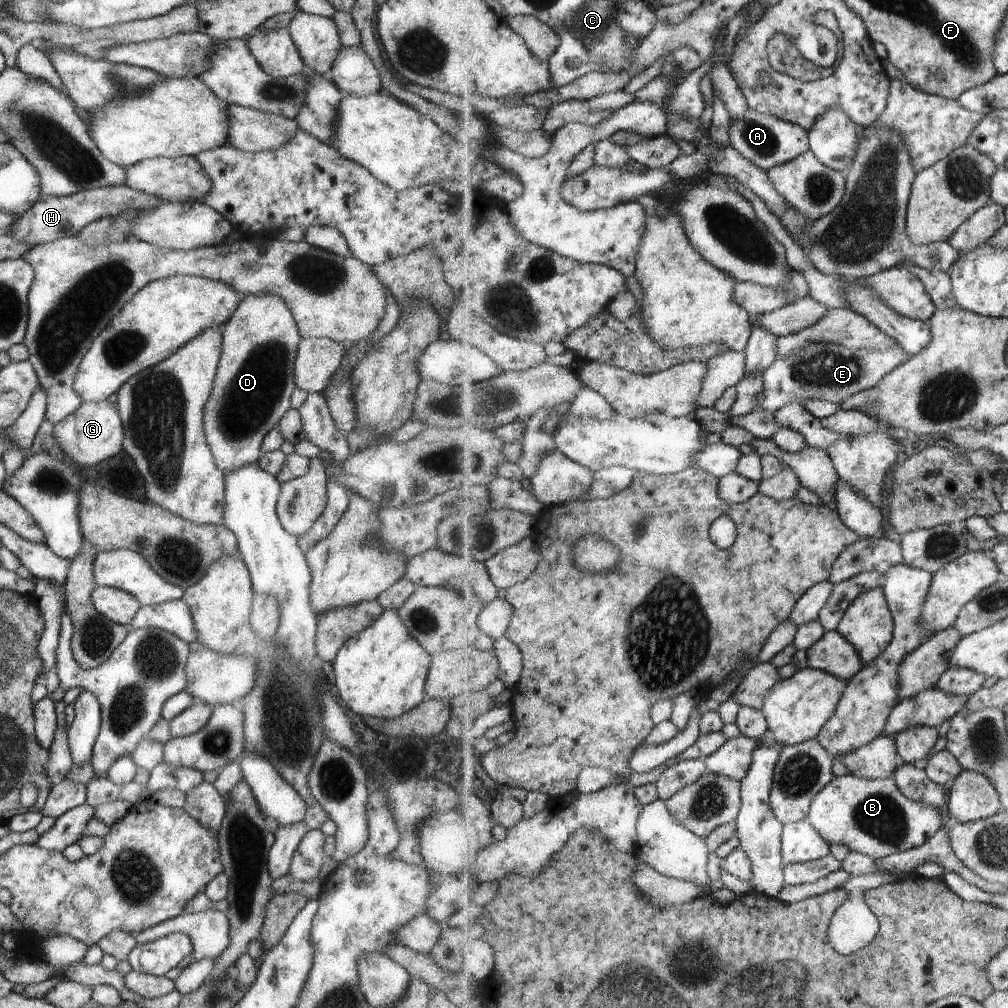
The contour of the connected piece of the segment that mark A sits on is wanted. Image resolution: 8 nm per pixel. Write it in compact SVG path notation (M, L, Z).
M751 107L748 108L744 117L732 119L730 144L739 151L739 154L766 171L770 171L777 165L799 159L811 147L808 132L802 126L778 116L757 112Z

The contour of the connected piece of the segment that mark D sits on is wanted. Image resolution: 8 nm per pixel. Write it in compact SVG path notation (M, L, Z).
M269 293L242 295L235 312L222 326L221 334L219 360L210 395L204 404L202 423L215 466L226 475L258 460L265 433L275 427L280 416L290 408L290 396L295 387L294 358L301 337L287 305L278 296Z

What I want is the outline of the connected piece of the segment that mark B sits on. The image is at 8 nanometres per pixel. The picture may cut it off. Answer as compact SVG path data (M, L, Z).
M843 775L833 779L812 802L807 820L831 845L845 845L873 858L885 858L898 852L923 846L942 829L941 809L929 803L917 802L905 796L893 778L866 779L855 775Z

